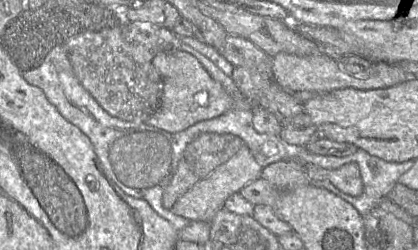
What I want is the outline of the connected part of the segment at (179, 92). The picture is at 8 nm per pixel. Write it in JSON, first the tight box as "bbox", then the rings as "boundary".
{"bbox":[144,48,256,133],"boundary":[[[178,48],[159,52],[153,65],[163,81],[161,102],[157,110],[144,122],[169,133],[177,133],[197,122],[213,119],[237,108],[251,110],[256,106],[245,96],[235,99],[224,87],[215,81],[201,63],[189,53]]]}

